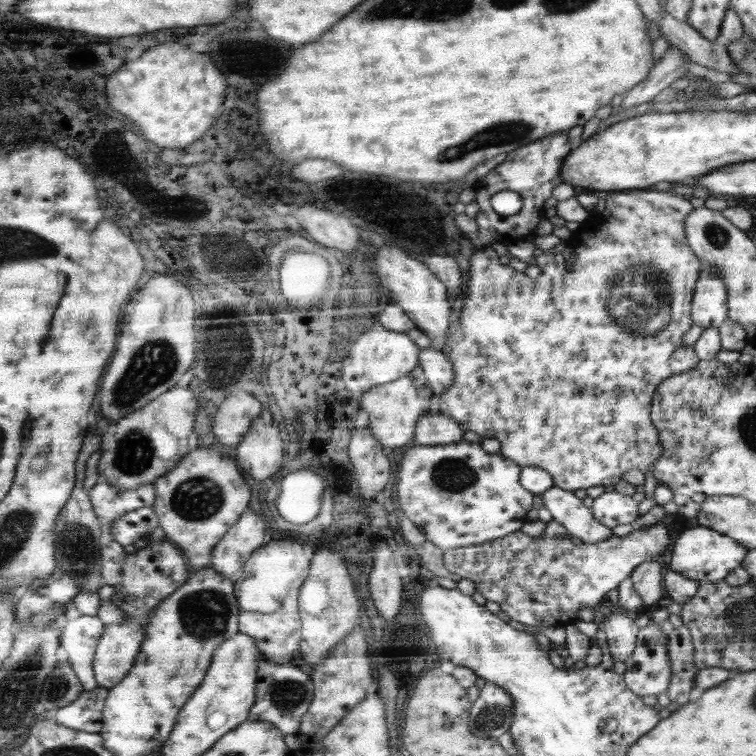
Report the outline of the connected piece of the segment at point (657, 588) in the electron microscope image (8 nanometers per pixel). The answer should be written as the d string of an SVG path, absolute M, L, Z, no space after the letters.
M646 560L629 576L634 590L642 598L645 606L662 605L665 602L666 588L663 586L662 567L656 560Z

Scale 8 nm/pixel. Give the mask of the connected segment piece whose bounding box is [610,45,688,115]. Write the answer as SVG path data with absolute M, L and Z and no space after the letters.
M670 45L647 78L642 83L636 84L636 87L628 92L628 96L624 96L620 110L612 110L610 115L621 114L626 109L652 101L652 98L688 72L684 64L688 64L688 55L680 47Z

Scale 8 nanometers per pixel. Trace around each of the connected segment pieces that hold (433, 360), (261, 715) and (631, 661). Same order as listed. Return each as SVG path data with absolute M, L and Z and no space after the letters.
M434 345L420 349L420 367L427 375L428 384L440 396L454 382L454 366L448 357Z
M264 662L264 668L260 668L260 688L256 693L260 696L260 704L252 708L247 720L252 722L271 722L280 729L284 735L296 735L300 729L300 720L309 712L313 700L316 698L315 684L312 680L292 664L276 664Z
M650 623L642 627L639 633L638 646L633 654L627 659L624 680L627 687L639 696L656 696L668 691L670 678L672 678L672 668L669 660L669 636L661 630L659 624Z

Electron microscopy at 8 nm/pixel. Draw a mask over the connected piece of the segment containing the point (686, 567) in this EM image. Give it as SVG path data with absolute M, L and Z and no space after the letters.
M702 525L686 529L672 545L670 568L698 582L725 580L732 571L740 567L749 552L746 545L728 535Z

